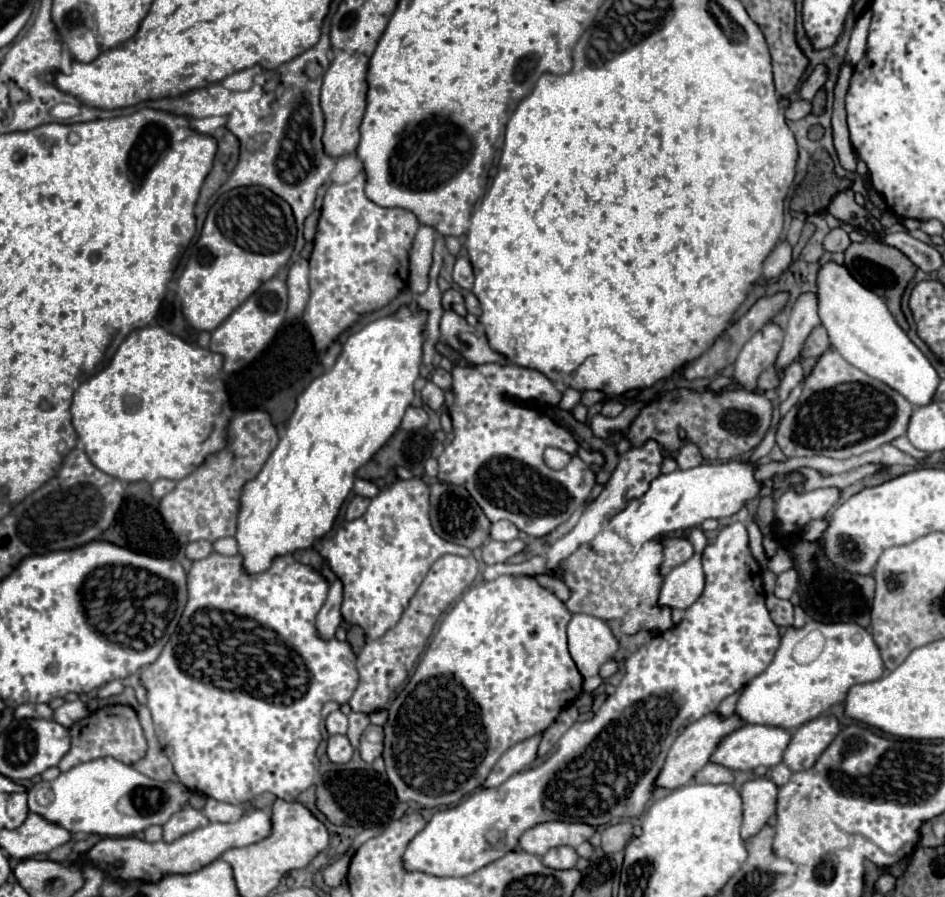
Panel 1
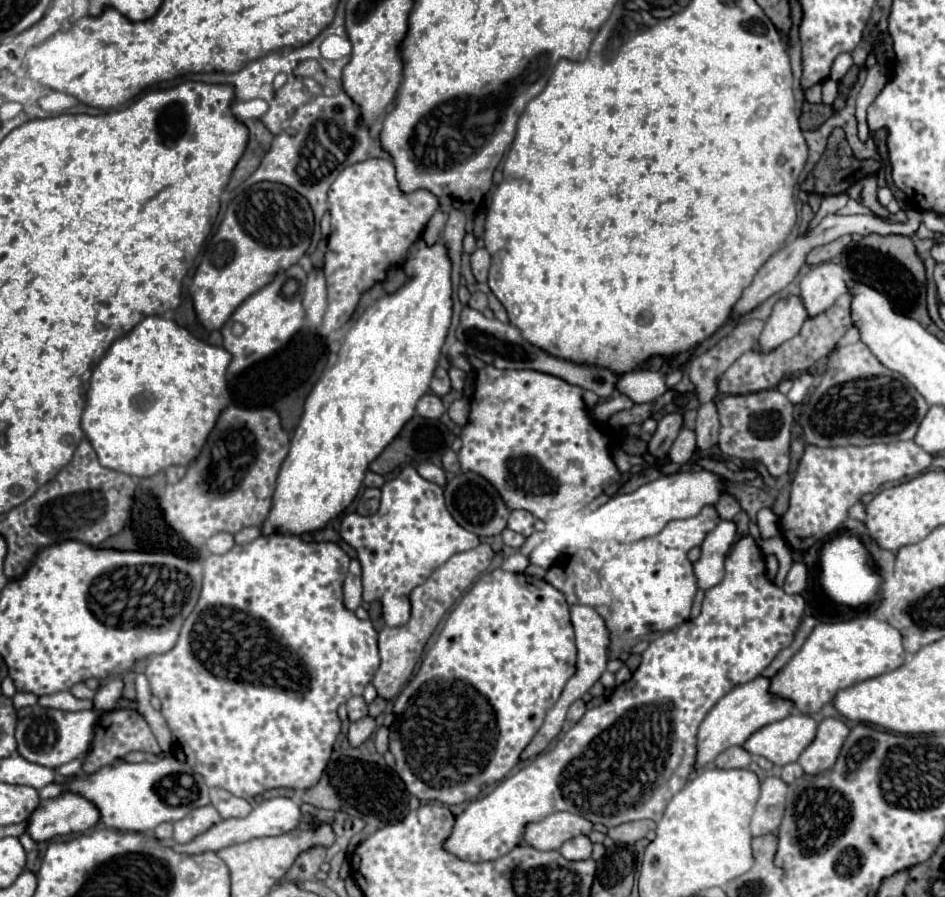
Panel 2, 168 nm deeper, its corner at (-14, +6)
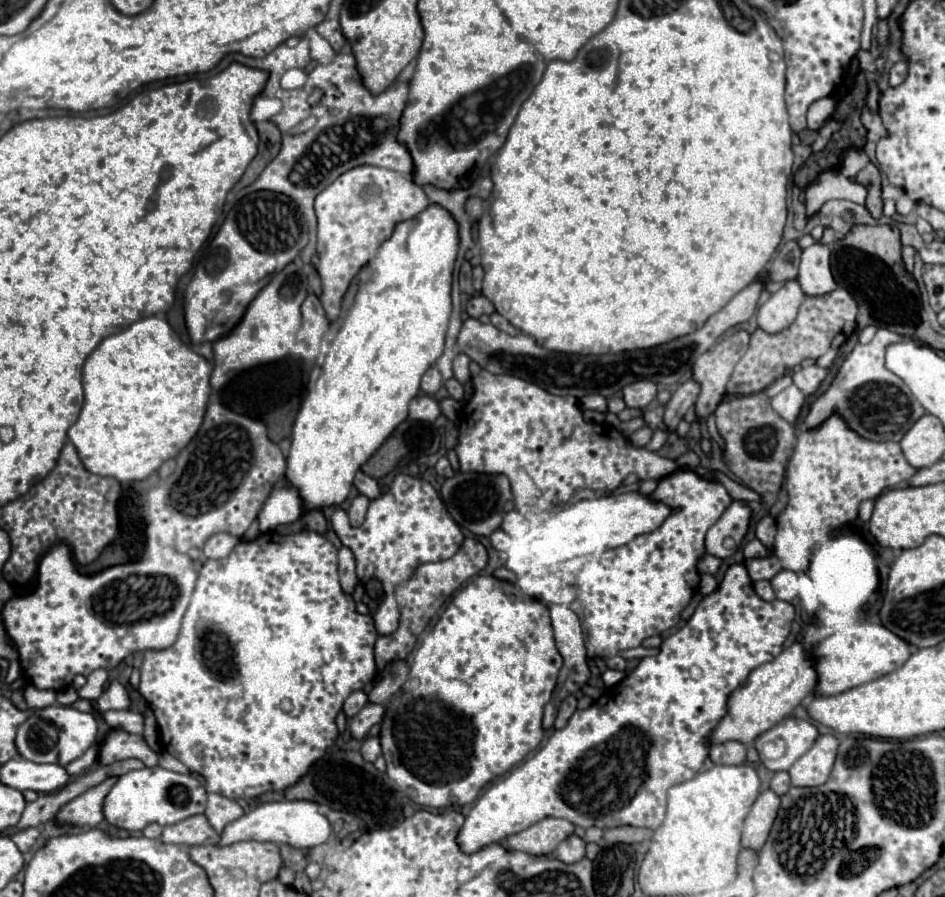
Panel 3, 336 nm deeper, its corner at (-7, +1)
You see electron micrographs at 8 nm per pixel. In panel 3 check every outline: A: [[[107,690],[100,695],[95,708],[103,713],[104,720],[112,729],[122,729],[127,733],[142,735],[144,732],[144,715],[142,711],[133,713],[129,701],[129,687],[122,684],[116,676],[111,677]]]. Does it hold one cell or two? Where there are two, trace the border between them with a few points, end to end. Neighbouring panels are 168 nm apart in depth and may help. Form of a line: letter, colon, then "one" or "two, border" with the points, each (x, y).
A: two, border (131, 708), (109, 709), (103, 712)

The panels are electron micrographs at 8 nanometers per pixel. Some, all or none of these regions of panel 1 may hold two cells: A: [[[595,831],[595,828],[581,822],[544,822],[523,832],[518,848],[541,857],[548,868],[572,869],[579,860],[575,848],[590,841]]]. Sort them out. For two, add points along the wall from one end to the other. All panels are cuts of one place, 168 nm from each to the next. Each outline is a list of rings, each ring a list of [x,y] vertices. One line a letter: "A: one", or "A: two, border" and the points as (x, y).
A: two, border (574, 848), (564, 844), (558, 845), (540, 856)

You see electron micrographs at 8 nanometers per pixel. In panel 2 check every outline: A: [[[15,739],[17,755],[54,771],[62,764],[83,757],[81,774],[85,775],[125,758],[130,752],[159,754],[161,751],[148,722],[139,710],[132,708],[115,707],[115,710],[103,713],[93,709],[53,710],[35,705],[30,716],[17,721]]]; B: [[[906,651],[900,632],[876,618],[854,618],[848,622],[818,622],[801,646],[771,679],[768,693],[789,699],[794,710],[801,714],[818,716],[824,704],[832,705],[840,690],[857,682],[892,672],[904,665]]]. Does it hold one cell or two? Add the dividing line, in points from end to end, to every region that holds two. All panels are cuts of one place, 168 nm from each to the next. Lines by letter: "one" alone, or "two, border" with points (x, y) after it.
A: two, border (100, 712), (94, 724), (90, 745), (83, 757)
B: one

